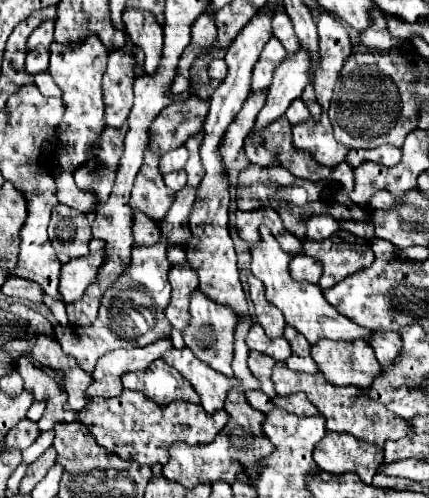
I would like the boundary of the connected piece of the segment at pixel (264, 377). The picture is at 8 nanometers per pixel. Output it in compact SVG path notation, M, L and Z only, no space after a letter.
M250 351L250 355L248 355L248 369L250 369L252 375L260 381L260 389L262 389L270 399L276 397L274 383L272 383L272 379L270 379L274 365L276 365L276 361L270 359L270 357L266 357L266 355L262 355L262 353Z

